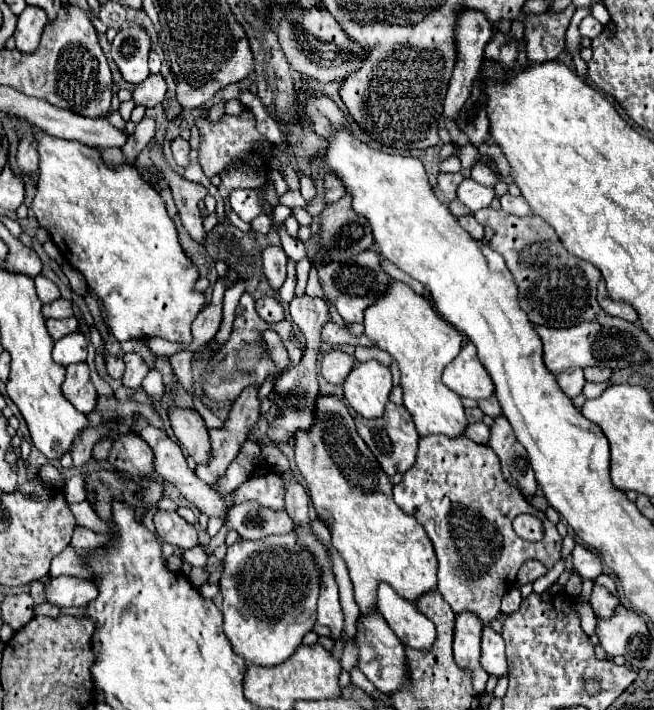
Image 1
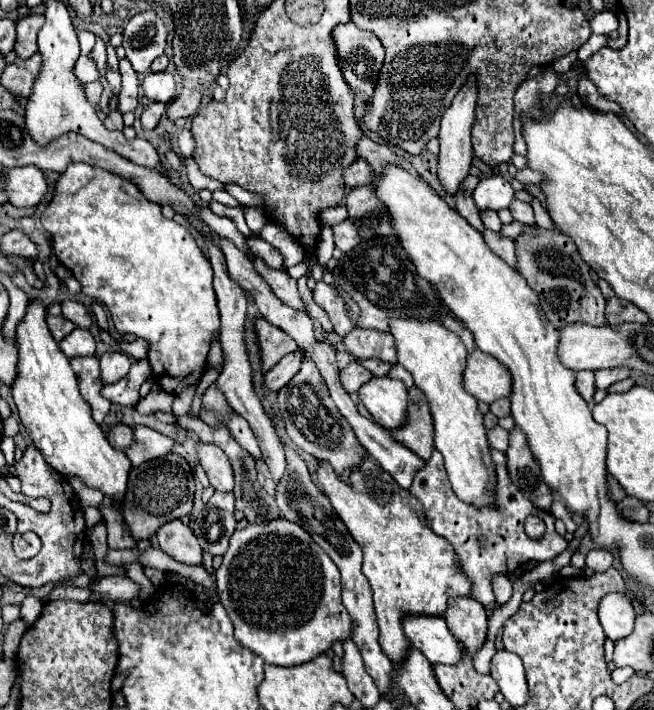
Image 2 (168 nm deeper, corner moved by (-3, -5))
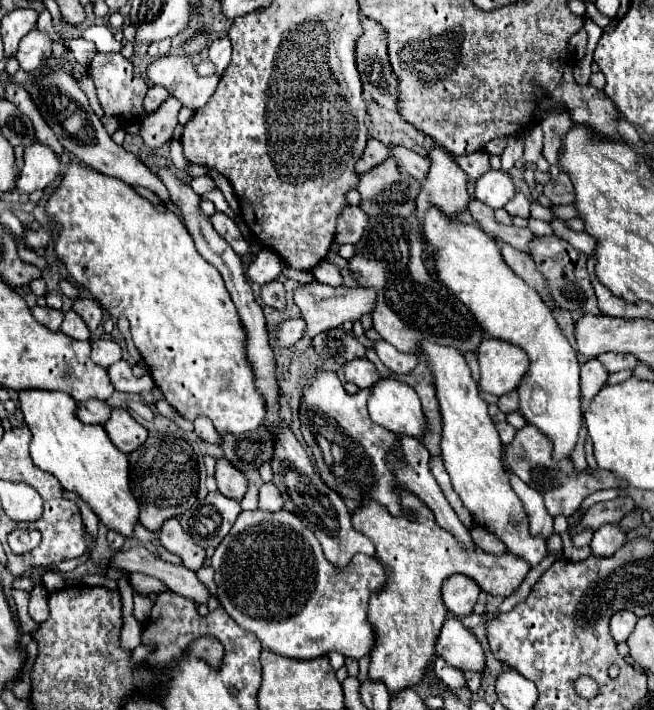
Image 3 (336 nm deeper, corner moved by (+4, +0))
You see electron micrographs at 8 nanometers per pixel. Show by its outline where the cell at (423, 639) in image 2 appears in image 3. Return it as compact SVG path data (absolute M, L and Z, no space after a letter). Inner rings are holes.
M449 616L441 628L437 656L443 656L447 664L459 668L461 672L475 672L479 676L485 676L487 672L485 654L479 640L455 616Z

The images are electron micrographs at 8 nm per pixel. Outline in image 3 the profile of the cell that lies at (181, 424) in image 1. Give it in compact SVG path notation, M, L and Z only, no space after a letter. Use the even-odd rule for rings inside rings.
M219 458L215 478L217 478L221 494L241 502L241 498L247 492L247 478L243 472L239 472L227 458Z

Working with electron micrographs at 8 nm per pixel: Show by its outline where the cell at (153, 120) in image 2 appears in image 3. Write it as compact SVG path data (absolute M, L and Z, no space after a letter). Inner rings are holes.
M151 86L147 96L145 96L145 110L155 112L171 94L163 86Z

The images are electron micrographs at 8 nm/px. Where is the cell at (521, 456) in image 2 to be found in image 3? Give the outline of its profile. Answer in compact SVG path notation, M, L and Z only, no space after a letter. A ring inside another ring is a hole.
M525 426L517 432L515 440L505 446L505 460L513 474L517 474L525 484L529 484L531 488L543 494L545 508L551 516L557 516L557 514L571 516L581 506L581 502L595 490L601 490L601 488L625 490L627 488L627 482L621 482L615 474L609 474L609 470L597 468L595 472L591 472L587 468L585 472L577 474L571 458L563 458L561 462L555 462L553 444L535 426Z

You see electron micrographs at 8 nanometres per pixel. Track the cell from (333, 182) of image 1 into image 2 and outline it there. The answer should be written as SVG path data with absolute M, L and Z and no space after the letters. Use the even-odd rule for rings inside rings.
M356 159L348 169L344 169L344 185L348 189L372 183L372 167L364 159Z

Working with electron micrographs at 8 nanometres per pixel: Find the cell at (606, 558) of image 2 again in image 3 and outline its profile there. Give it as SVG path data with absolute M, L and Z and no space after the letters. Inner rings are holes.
M609 524L609 526L599 526L595 530L591 550L595 556L611 556L615 550L619 550L627 540L627 534L619 524Z

